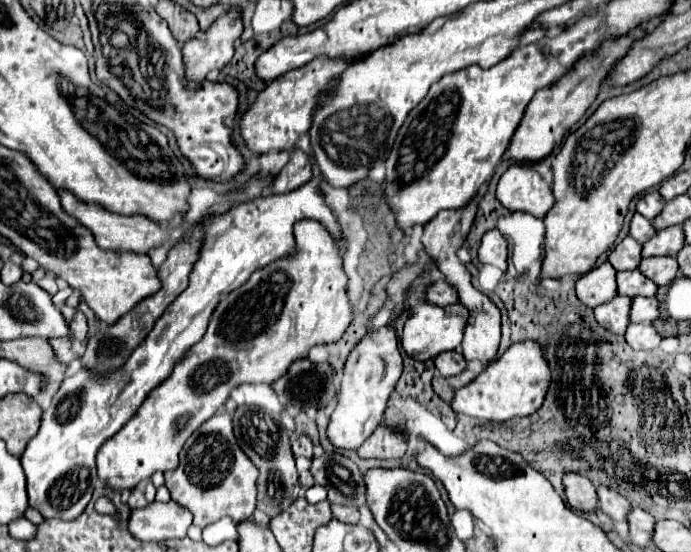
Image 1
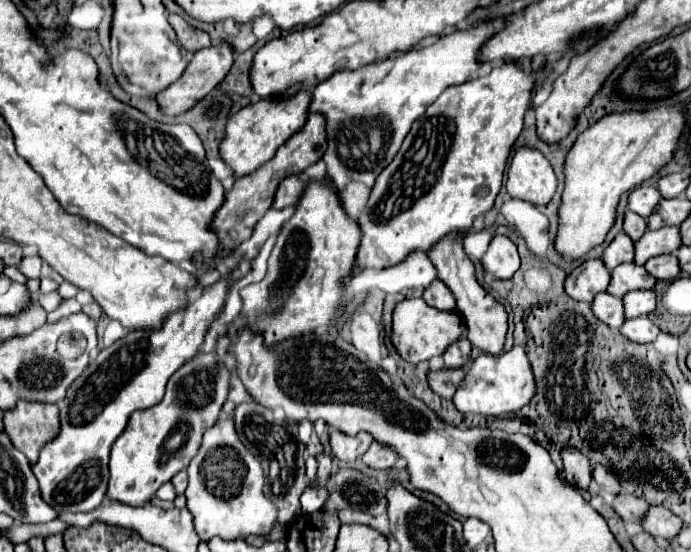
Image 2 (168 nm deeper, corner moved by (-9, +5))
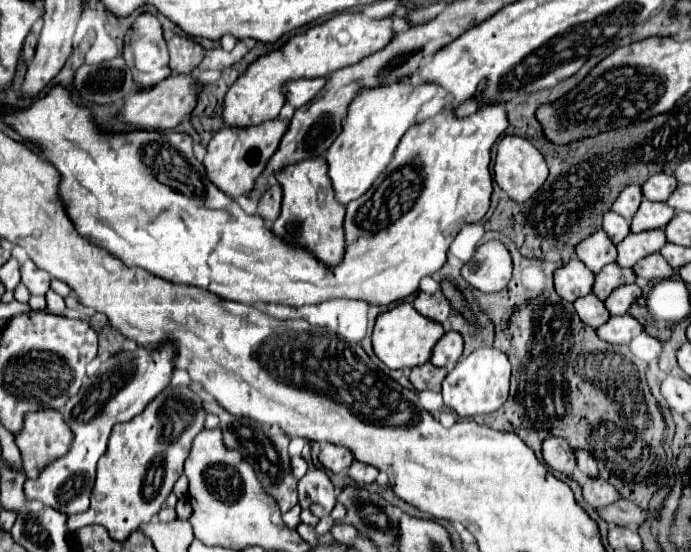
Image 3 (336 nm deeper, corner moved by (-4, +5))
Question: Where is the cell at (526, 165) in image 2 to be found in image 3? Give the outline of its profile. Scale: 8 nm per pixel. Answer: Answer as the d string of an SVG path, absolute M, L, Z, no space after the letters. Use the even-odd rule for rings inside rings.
M518 135L502 137L502 141L498 143L498 149L496 149L496 157L494 157L494 179L496 179L498 187L512 201L516 201L516 203L528 201L544 185L546 177L548 177L546 161L530 141L526 141L524 137L518 137Z

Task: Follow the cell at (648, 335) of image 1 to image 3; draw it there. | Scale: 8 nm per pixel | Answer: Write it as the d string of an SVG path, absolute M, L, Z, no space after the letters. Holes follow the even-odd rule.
M630 315L610 317L602 327L596 329L600 339L604 339L606 343L630 343L630 339L640 335L642 331L642 325Z

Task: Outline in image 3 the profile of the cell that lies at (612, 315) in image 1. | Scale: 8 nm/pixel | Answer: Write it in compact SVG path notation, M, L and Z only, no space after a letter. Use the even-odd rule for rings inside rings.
M594 293L576 299L576 301L574 301L574 309L576 309L578 317L580 317L584 323L588 323L590 327L594 327L594 329L600 327L600 325L604 325L604 323L608 321L608 317L610 317L610 313L606 311L604 303L602 303L600 299L596 299Z

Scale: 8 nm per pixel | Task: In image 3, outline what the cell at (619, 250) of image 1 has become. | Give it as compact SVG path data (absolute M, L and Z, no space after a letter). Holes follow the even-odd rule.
M596 231L576 245L576 259L580 259L590 271L600 273L604 265L616 261L616 247L604 231Z

